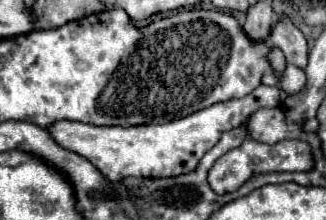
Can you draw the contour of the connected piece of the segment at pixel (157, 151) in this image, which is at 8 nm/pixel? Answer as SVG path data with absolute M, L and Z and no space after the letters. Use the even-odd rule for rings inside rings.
M258 85L250 95L242 99L230 99L226 103L216 103L188 117L168 121L164 125L134 125L134 127L98 127L80 121L54 121L46 127L50 137L64 149L86 157L108 181L122 181L126 177L148 177L164 179L196 171L200 159L210 151L222 131L242 125L252 113L262 107L276 107L280 103L278 87ZM112 149L112 151L110 151ZM112 153L112 155L110 155Z

